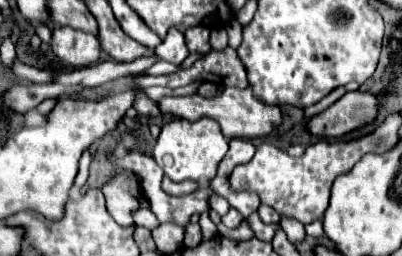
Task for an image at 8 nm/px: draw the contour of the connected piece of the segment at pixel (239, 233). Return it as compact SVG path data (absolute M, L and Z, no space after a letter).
M244 220L242 222L242 226L238 226L238 228L234 228L234 230L230 230L230 228L226 228L226 226L218 226L218 232L222 234L222 236L226 236L226 238L232 238L232 240L250 240L250 238L254 238L254 232L252 232L252 228L248 226L248 220Z

